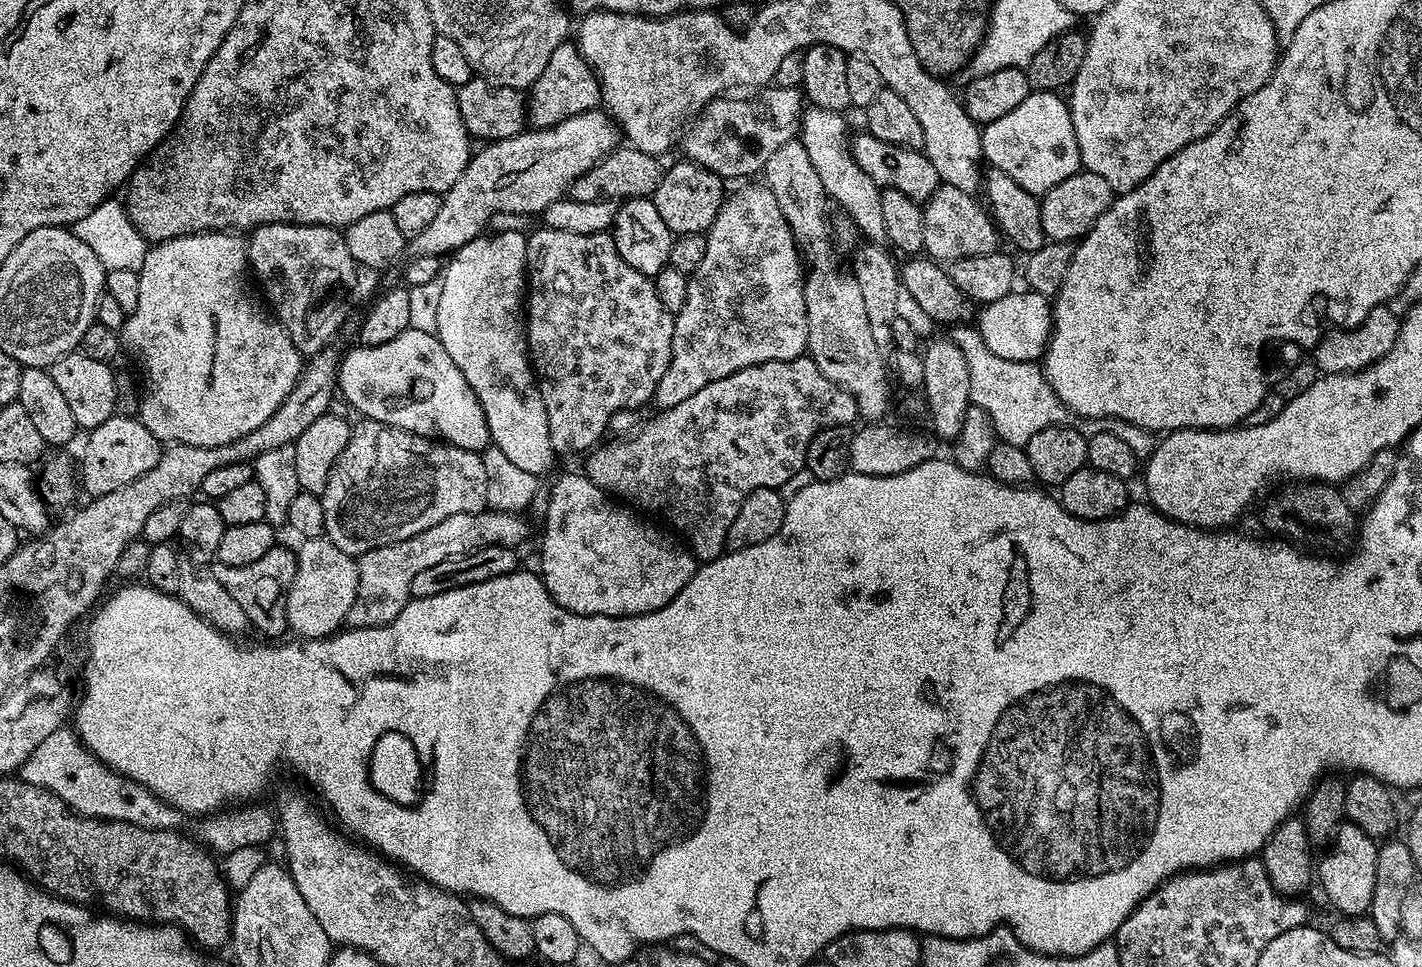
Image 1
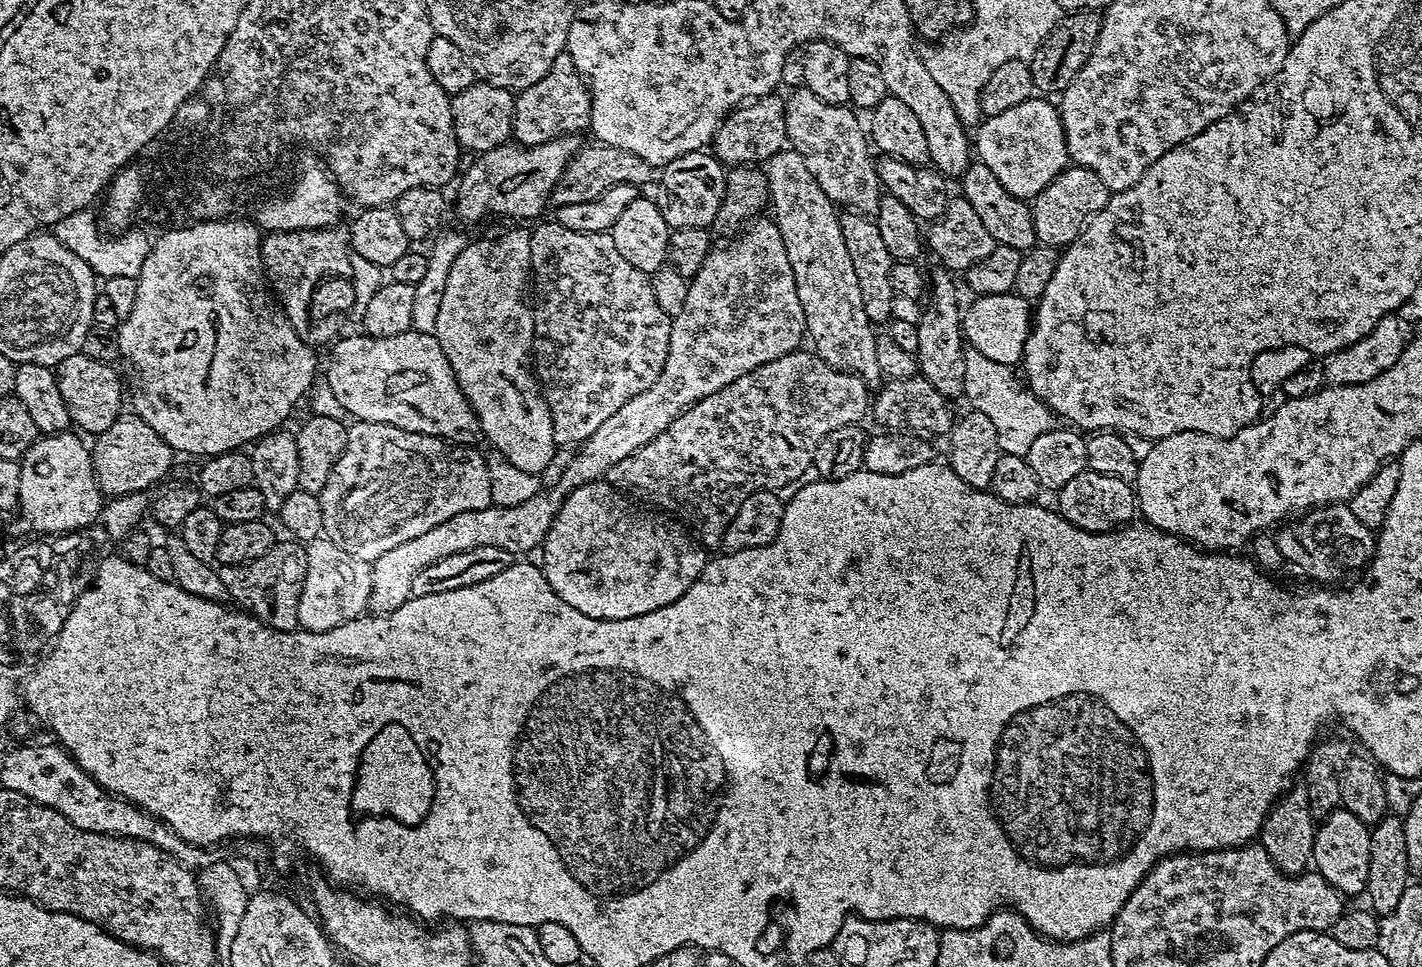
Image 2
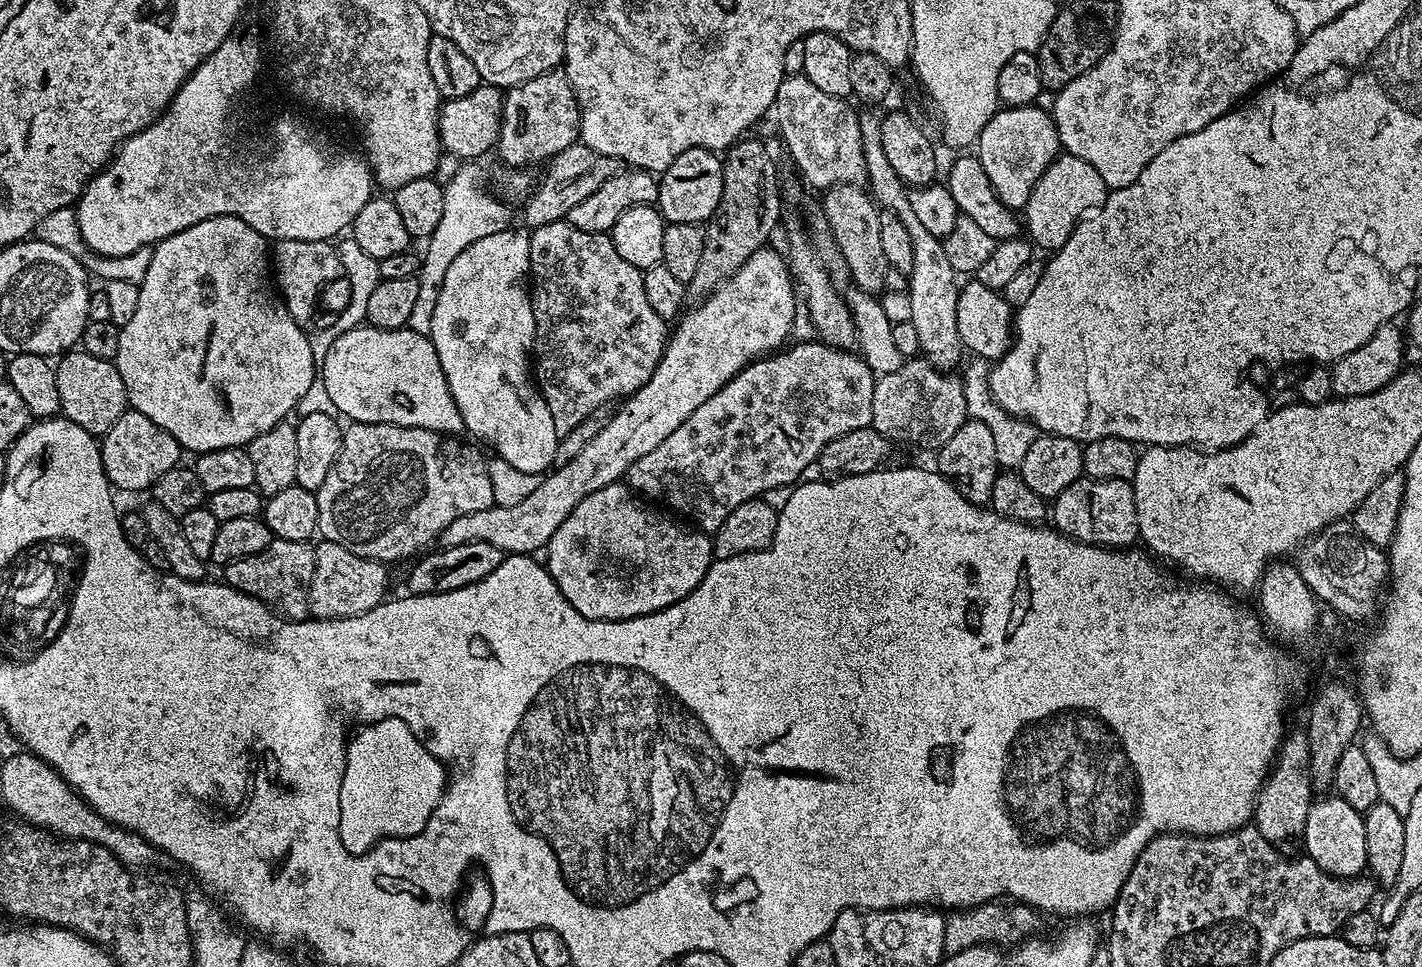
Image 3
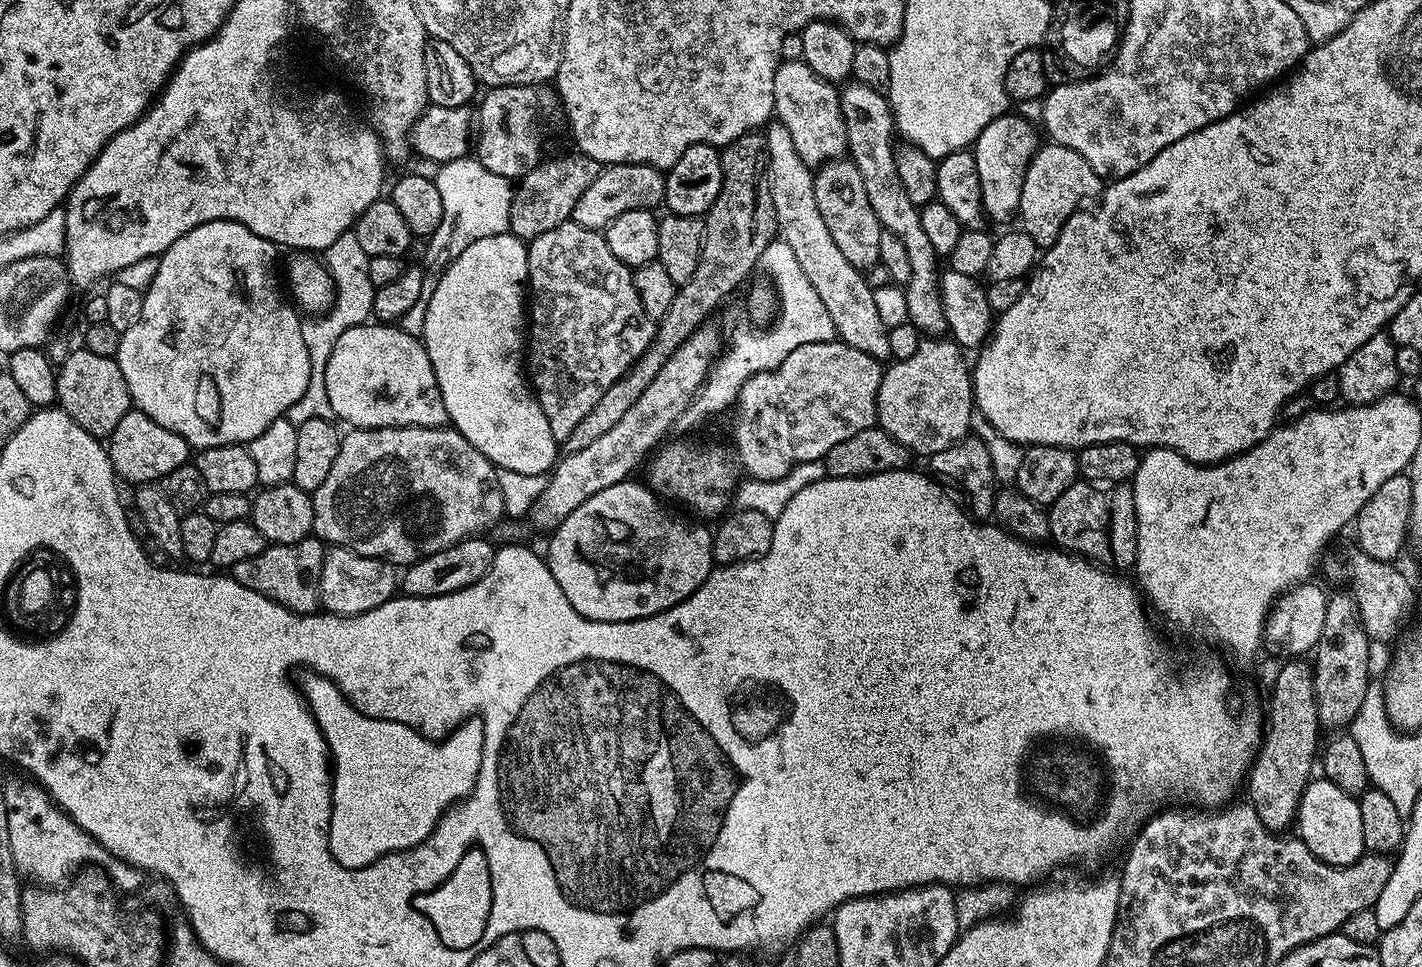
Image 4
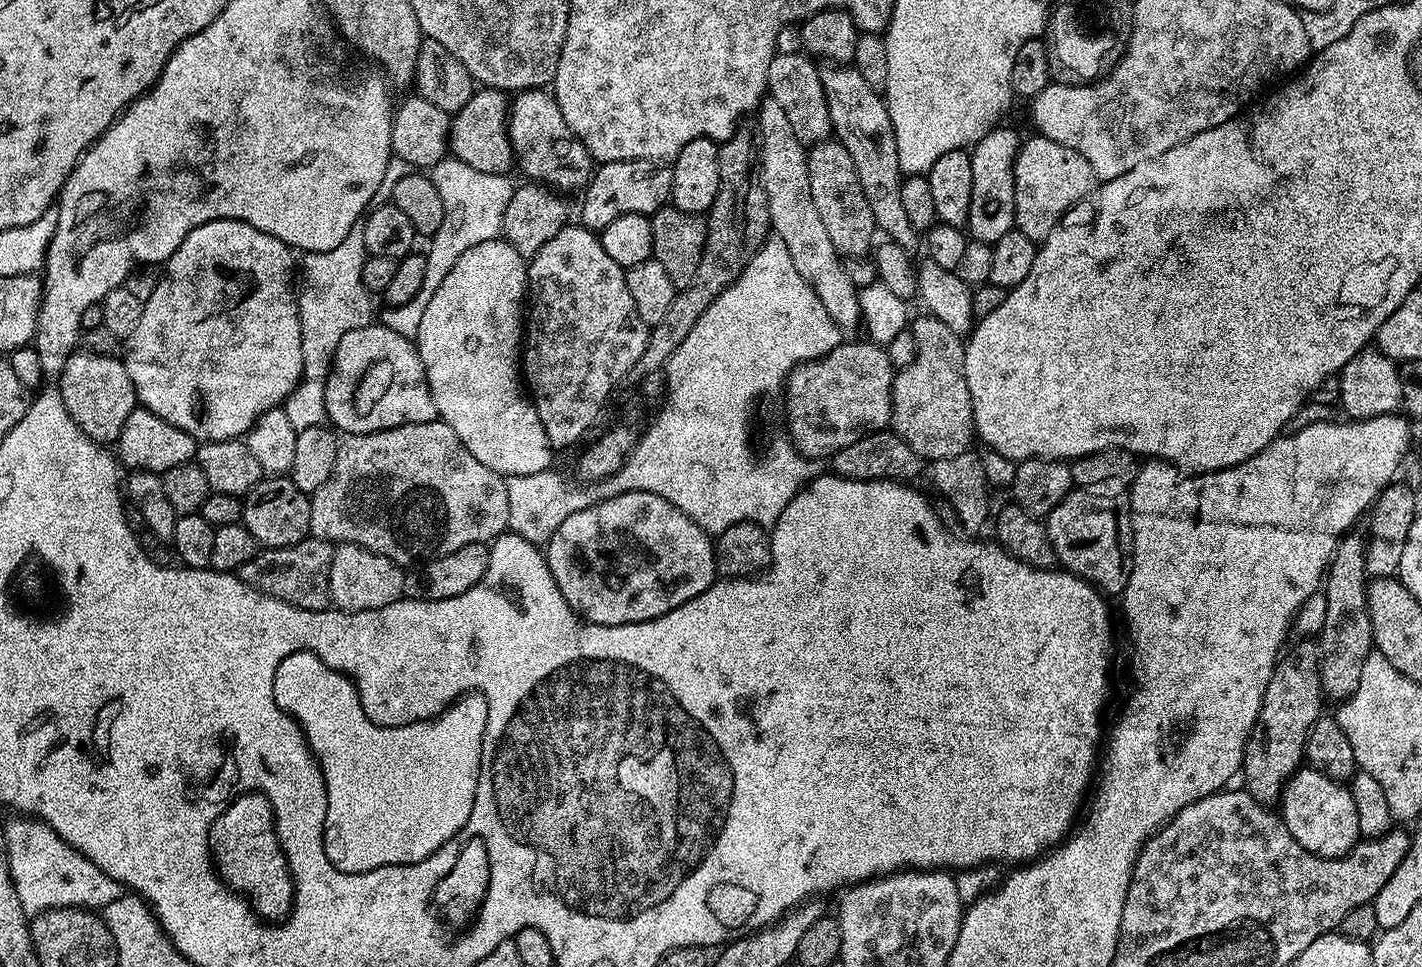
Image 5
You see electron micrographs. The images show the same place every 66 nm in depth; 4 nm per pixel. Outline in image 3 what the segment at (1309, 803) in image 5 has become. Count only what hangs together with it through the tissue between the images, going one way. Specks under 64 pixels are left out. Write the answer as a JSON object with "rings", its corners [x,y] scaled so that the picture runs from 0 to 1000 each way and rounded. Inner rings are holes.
{"rings":[[[932,822],[930,825],[926,826],[920,837],[918,858],[916,866],[916,873],[916,880],[921,887],[927,891],[927,896],[930,896],[930,900],[932,900],[936,906],[950,910],[951,907],[957,905],[961,899],[959,845],[943,823]]]}

